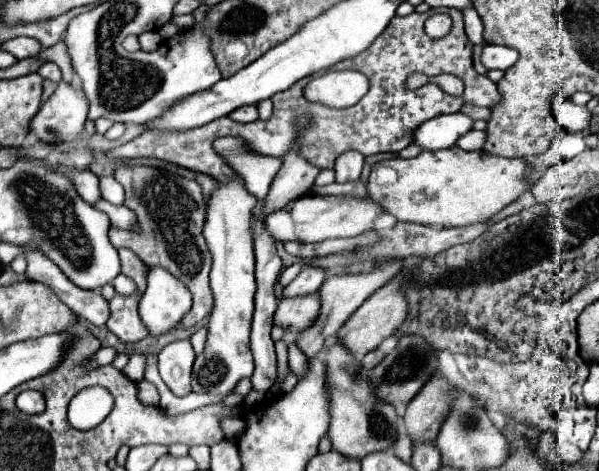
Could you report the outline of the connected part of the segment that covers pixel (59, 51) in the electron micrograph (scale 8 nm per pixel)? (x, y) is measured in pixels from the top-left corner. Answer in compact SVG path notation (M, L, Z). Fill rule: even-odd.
M59 41L57 45L53 45L49 49L43 49L39 53L39 57L41 57L41 61L57 63L61 73L63 73L63 81L67 81L67 83L75 81L75 73L73 73L73 67L71 67L71 61L69 61L69 55L67 55L67 49L65 49L63 41Z

